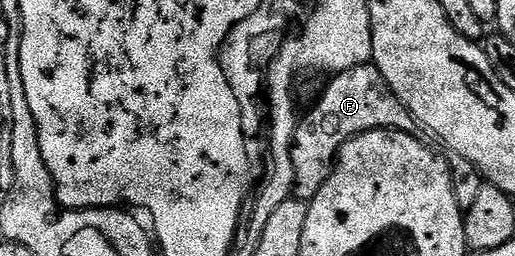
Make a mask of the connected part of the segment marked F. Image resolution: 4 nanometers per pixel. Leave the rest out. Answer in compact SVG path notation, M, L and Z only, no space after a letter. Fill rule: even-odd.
M374 63L362 64L344 72L336 72L330 77L327 89L312 106L311 112L302 113L295 125L295 139L291 142L291 161L295 171L293 196L296 200L310 201L325 186L331 176L329 163L338 157L340 148L348 144L354 136L372 132L378 128L400 127L399 120L407 120L407 107L393 94L389 82L375 68Z

